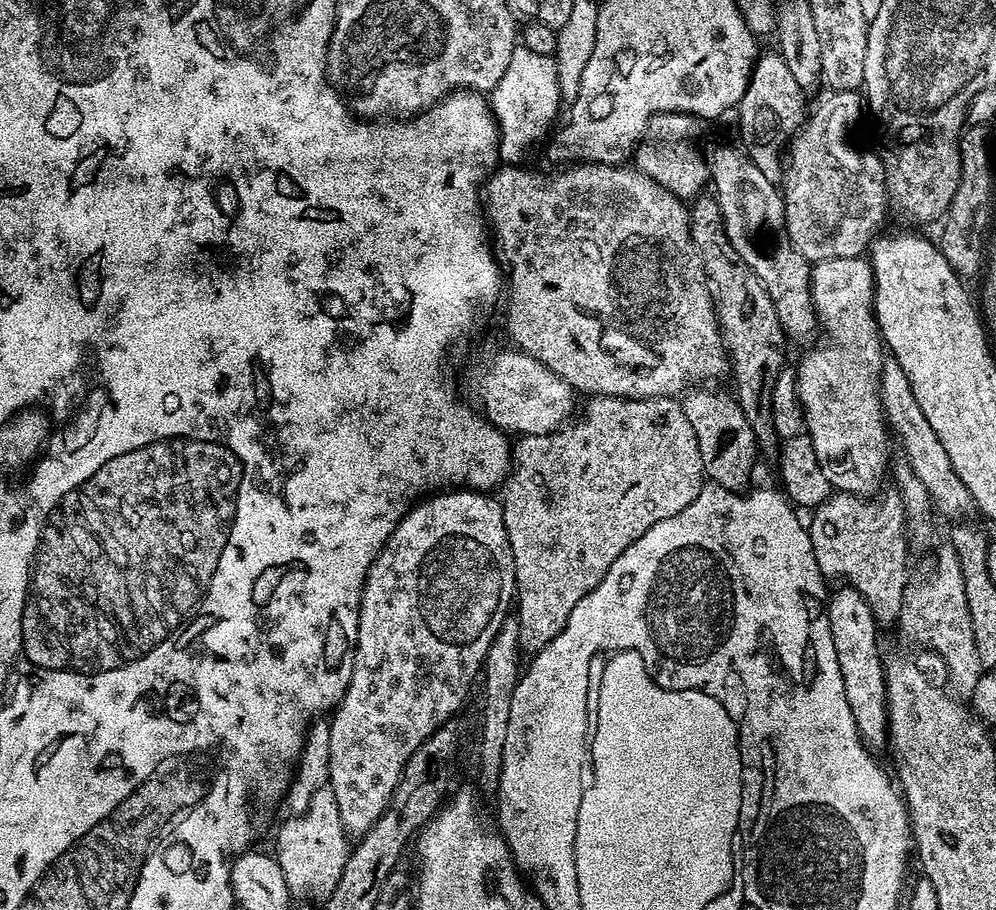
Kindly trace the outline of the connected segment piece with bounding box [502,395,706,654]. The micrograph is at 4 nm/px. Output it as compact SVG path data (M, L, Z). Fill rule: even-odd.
M593 395L589 400L592 401L585 406L584 417L581 420L573 419L557 428L555 432L547 432L547 434L538 434L537 436L521 435L517 439L520 441L517 444L515 441L510 452L510 471L502 485L502 493L504 492L502 507L504 525L516 571L514 600L518 608L520 604L518 648L524 654L525 652L539 654L545 651L548 645L555 644L557 638L563 633L566 622L571 620L574 606L578 606L580 600L590 594L590 590L594 590L604 581L606 574L612 570L620 557L625 555L637 540L643 540L644 535L651 532L655 524L665 523L682 510L689 508L690 502L694 502L694 498L700 497L706 484L702 454L698 454L698 438L694 434L694 426L690 426L690 422L686 418L679 399L671 396L650 396L647 400L629 400L623 396Z

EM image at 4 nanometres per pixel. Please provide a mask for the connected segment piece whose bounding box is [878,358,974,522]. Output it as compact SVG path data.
M888 358L883 361L878 395L885 421L894 433L895 439L897 436L901 446L904 447L903 459L910 462L914 474L918 474L918 478L921 479L922 486L926 486L935 511L940 511L948 522L960 522L968 518L968 515L974 512L970 490L966 490L962 478L958 478L954 465L946 455L946 449L942 447L942 442L938 442L938 434L934 434L930 422L926 422L926 414L922 414L918 398L914 398L914 390L910 386L908 375L894 359Z

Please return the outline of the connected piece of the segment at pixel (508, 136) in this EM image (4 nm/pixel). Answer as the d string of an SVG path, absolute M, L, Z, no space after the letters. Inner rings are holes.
M518 46L510 54L510 66L502 74L502 82L490 93L490 107L498 132L498 152L504 155L509 165L521 163L524 151L539 136L548 132L556 111L560 108L560 75L556 73L556 62L552 56L534 54L523 46Z

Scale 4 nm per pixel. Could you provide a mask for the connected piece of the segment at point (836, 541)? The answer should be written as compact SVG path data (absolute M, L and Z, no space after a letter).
M895 490L883 492L884 491L881 491L875 498L852 496L849 492L836 492L835 494L829 496L827 502L821 504L819 508L815 509L815 511L811 513L812 525L809 523L806 528L806 539L812 543L812 559L820 568L821 577L828 579L829 576L832 580L840 580L836 582L843 582L847 585L847 587L856 590L858 594L862 594L862 598L866 598L866 602L870 606L870 610L876 616L877 625L880 626L884 626L884 624L895 625L897 621L899 621L900 611L904 605L904 592L910 583L910 575L908 576L908 539L910 539L910 533L906 527L904 503L902 502L899 492Z

